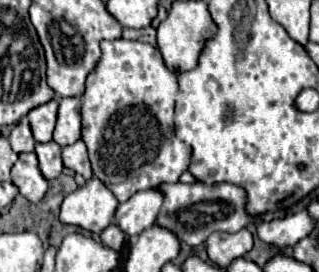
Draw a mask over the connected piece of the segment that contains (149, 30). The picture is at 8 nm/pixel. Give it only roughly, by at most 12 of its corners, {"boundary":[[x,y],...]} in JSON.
{"boundary":[[155,28],[123,30],[125,40],[149,42],[155,46]]}

